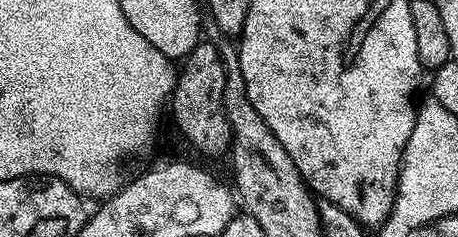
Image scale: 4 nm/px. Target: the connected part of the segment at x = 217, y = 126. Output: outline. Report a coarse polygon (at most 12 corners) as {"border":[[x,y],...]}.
{"border":[[202,42],[175,76],[181,136],[209,156],[230,151],[227,74]]}

